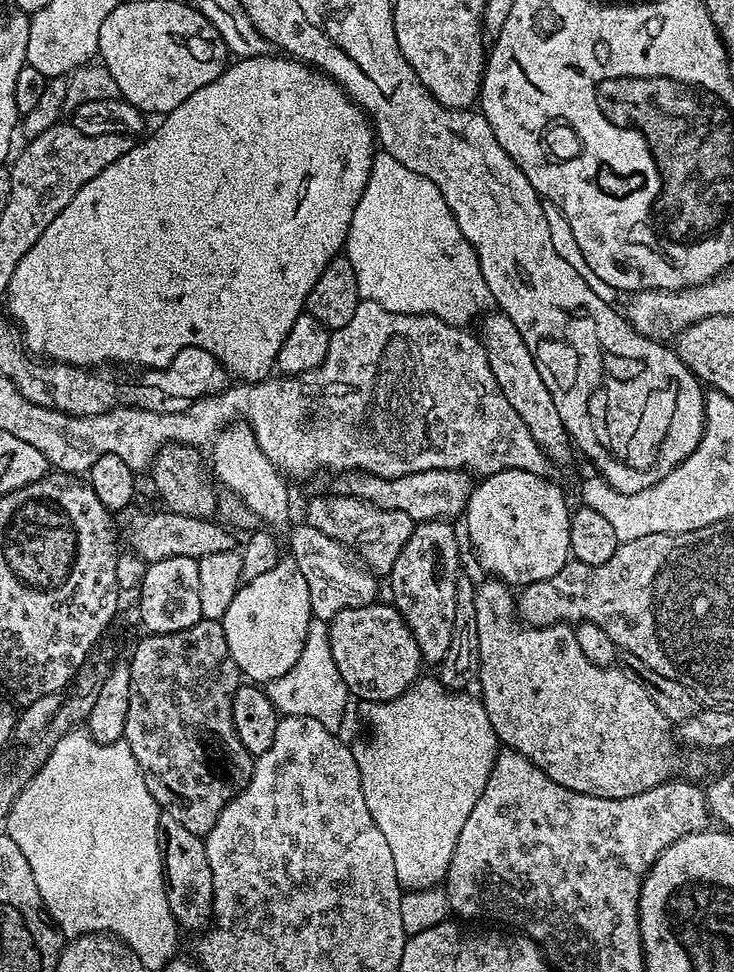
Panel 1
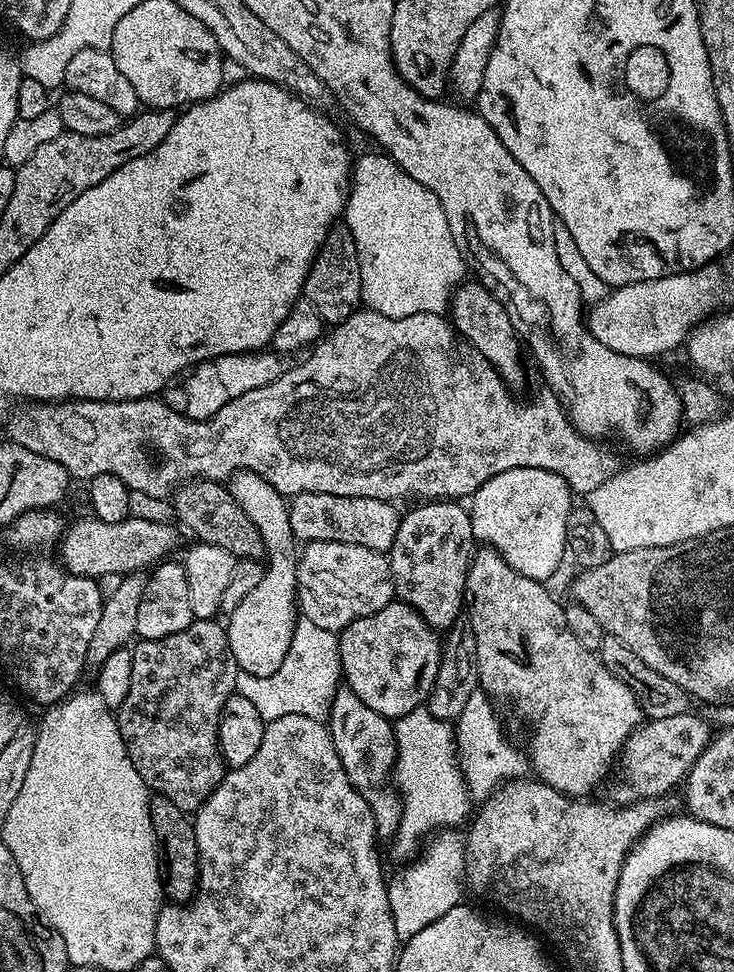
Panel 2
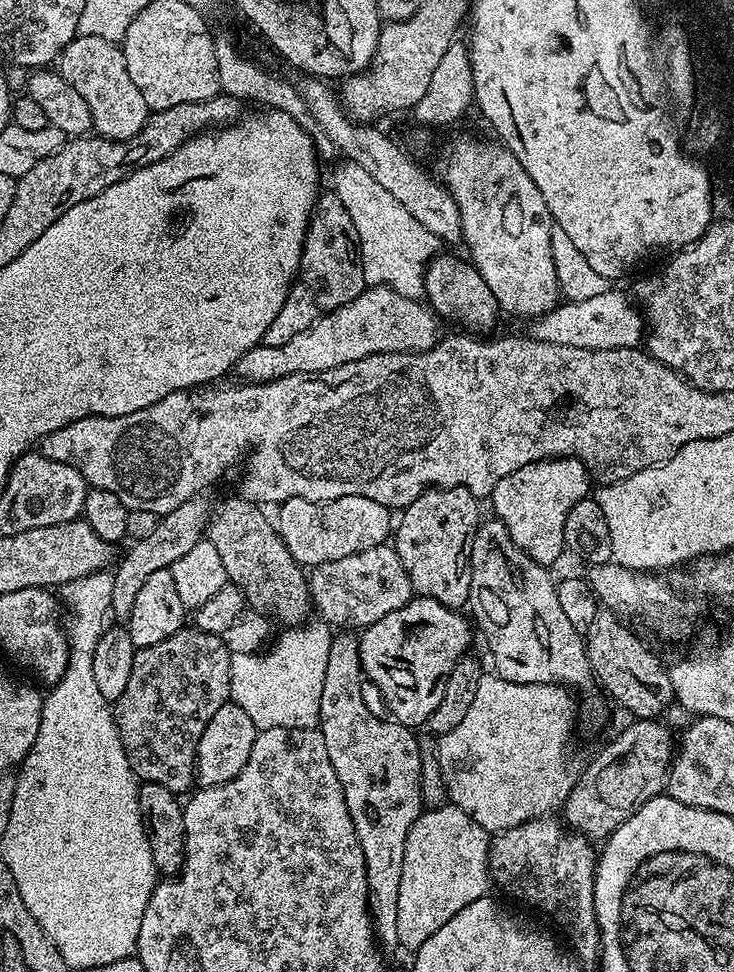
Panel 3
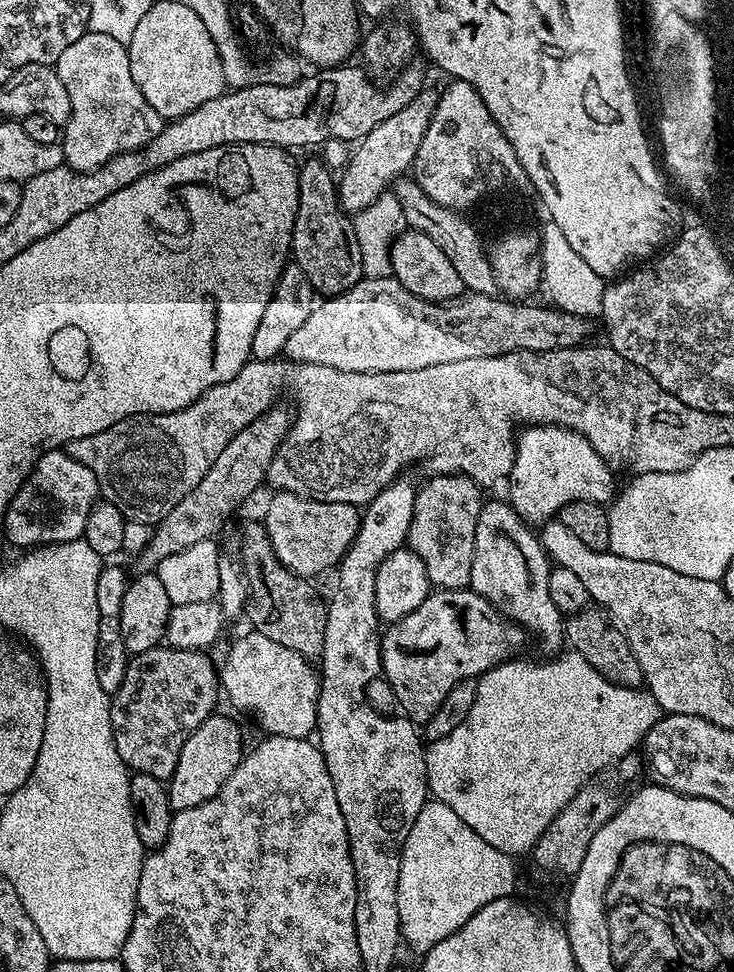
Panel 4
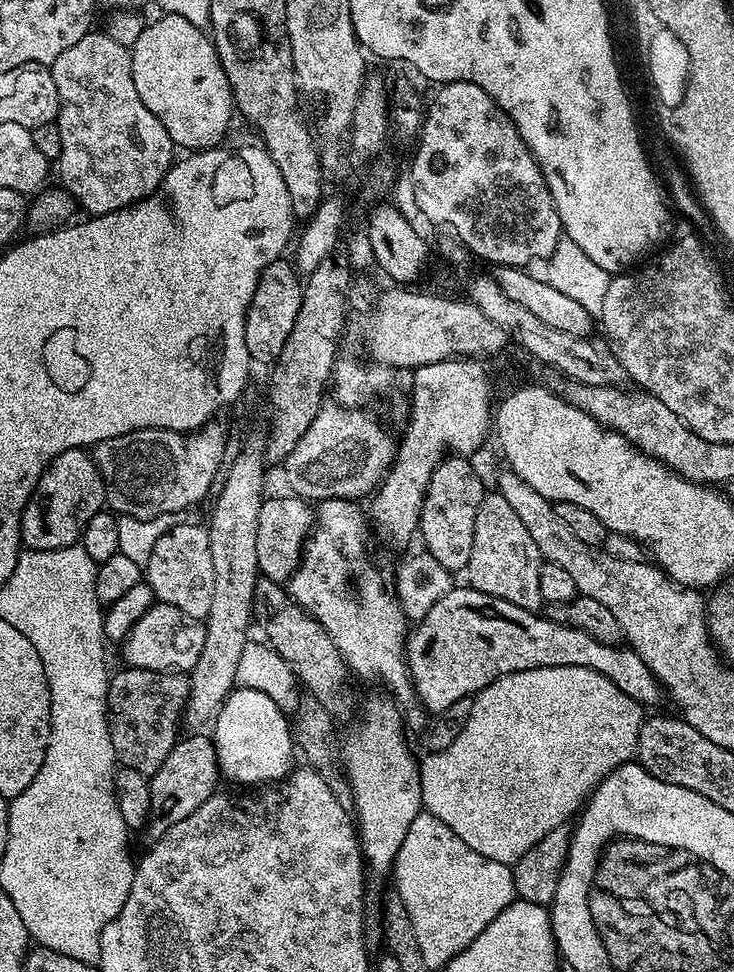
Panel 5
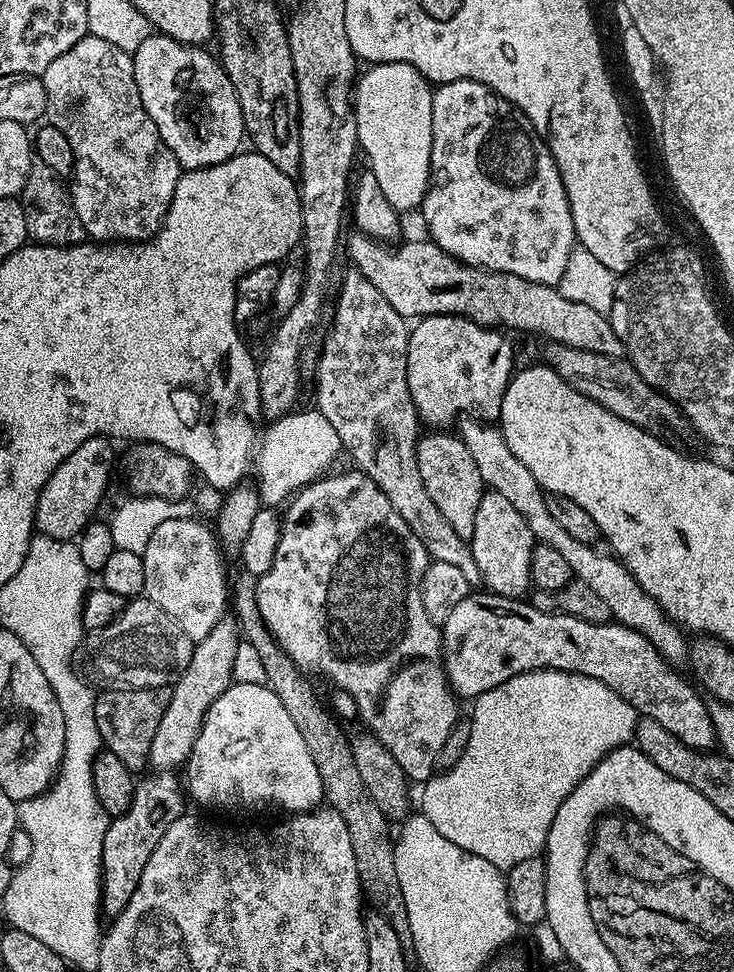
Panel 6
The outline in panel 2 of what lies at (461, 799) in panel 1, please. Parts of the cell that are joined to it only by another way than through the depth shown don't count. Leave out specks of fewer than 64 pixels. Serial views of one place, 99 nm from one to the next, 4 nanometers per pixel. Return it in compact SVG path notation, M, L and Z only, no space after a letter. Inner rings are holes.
M421 706L410 714L400 717L395 721L394 727L396 730L394 787L400 794L402 814L391 844L393 843L392 852L400 862L408 862L421 851L420 840L427 841L441 830L452 830L460 826L456 824L463 825L473 811L474 801L460 769L458 736L449 721L439 720L428 712L427 707Z

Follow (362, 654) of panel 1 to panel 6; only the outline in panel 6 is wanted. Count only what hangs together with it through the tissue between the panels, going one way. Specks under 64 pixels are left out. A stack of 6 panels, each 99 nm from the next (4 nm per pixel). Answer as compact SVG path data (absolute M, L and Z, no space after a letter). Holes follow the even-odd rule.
M476 591L450 609L440 634L444 673L457 697L481 696L523 672L546 668L573 672L598 678L610 686L643 719L656 722L684 747L697 750L717 747L714 722L708 714L709 705L704 704L705 697L691 683L688 685L638 630L615 622L586 622L564 612L543 612L520 598Z

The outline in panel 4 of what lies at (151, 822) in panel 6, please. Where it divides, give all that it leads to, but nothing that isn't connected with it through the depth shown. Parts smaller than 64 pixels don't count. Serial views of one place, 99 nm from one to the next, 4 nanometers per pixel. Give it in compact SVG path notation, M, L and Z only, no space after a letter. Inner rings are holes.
M220 715L208 716L206 722L186 738L186 746L182 746L182 754L178 754L178 766L166 782L168 804L173 813L190 810L190 806L198 806L214 798L246 755L244 736L239 726L230 717Z

